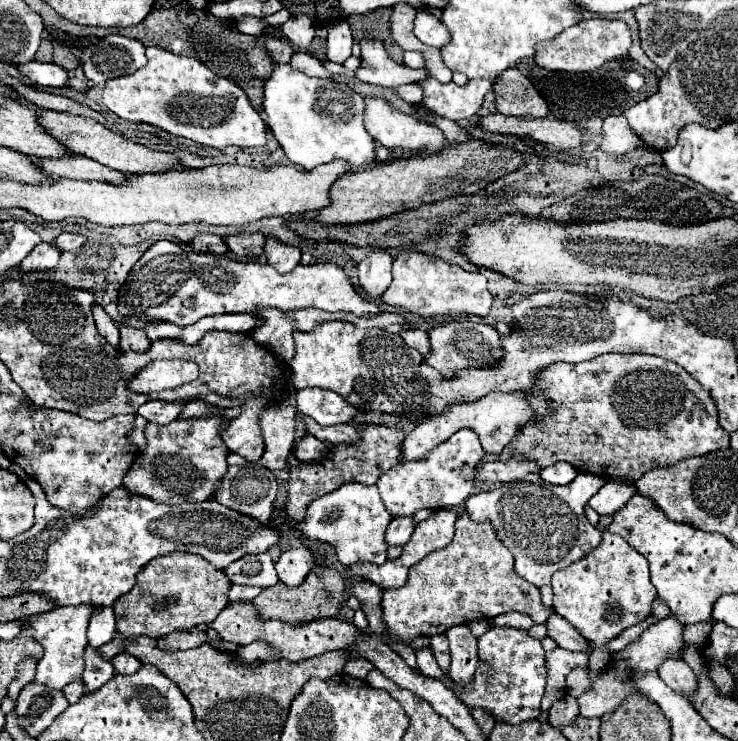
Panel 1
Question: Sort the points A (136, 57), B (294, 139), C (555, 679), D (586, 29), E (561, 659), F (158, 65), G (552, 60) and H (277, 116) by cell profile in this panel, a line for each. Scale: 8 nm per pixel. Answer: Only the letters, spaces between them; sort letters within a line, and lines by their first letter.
A
B H
C E
D G
F

